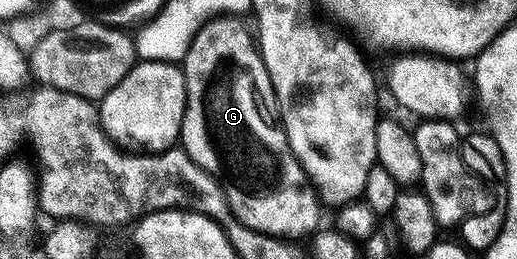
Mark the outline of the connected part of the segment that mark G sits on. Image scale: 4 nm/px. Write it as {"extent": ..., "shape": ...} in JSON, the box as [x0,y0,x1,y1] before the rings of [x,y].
{"extent":[180,17,324,241],"shape":[[[219,17],[217,19],[208,20],[196,33],[196,37],[192,41],[192,45],[188,49],[185,59],[181,60],[180,66],[186,75],[186,108],[184,109],[180,146],[182,150],[188,153],[188,157],[192,157],[192,161],[196,161],[196,165],[200,165],[200,169],[204,169],[222,186],[222,192],[228,201],[231,213],[233,213],[245,227],[253,231],[259,231],[265,235],[274,235],[277,239],[302,241],[319,230],[321,223],[318,222],[322,219],[324,207],[319,200],[317,191],[315,191],[312,184],[310,184],[310,179],[304,173],[300,161],[294,156],[292,149],[288,145],[288,137],[284,133],[284,129],[278,118],[278,102],[274,96],[272,81],[268,77],[268,69],[264,65],[261,53],[258,52],[256,39],[252,34],[251,28],[249,31],[249,29],[241,23],[242,21],[243,20],[238,17]]]}

